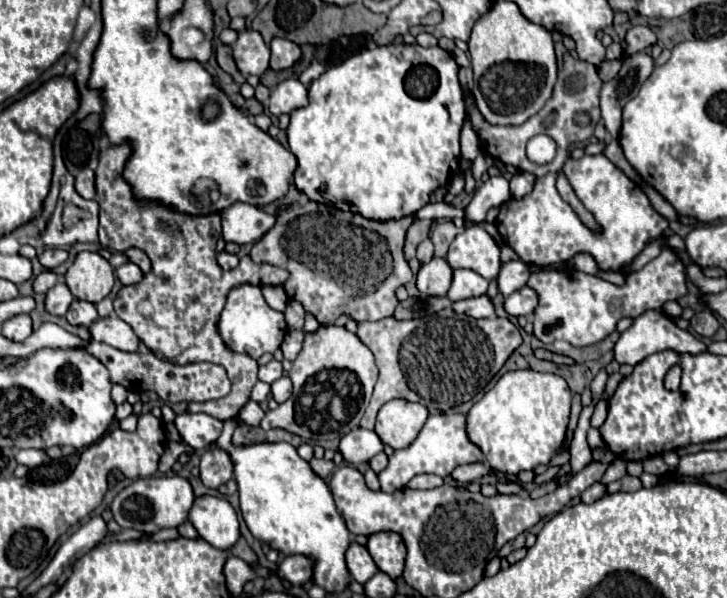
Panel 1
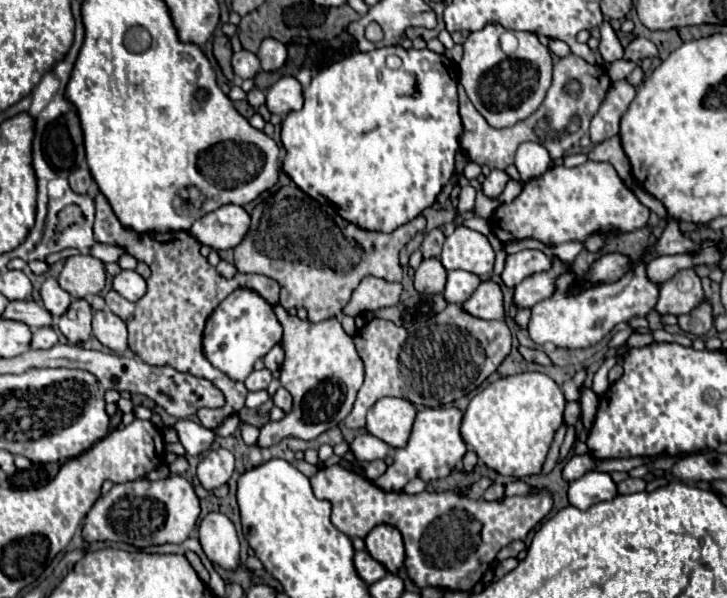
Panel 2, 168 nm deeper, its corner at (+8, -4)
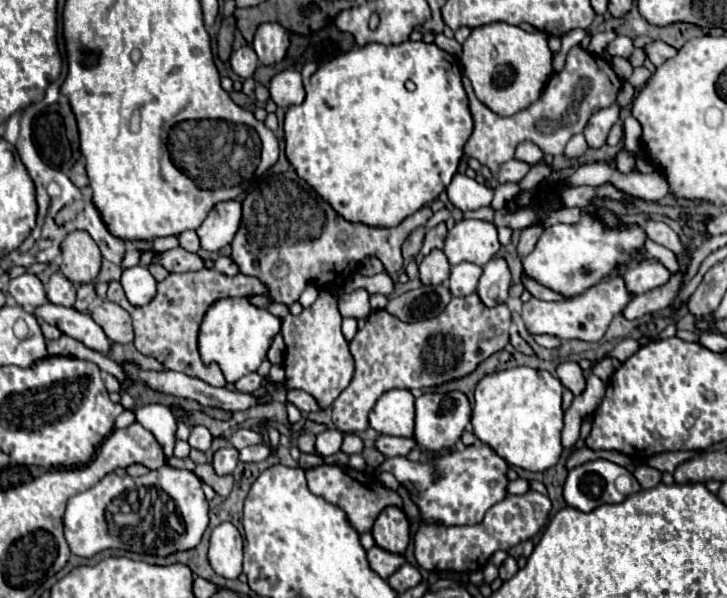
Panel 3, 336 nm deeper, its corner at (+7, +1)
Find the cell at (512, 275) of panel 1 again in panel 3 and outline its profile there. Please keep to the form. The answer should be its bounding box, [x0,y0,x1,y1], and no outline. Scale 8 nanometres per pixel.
[518,225,542,259]

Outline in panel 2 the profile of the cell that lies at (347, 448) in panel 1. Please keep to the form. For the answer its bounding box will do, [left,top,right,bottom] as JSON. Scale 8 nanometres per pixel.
[351,434,391,460]

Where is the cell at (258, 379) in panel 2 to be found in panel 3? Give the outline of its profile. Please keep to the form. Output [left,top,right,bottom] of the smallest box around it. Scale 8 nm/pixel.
[236,373,264,393]

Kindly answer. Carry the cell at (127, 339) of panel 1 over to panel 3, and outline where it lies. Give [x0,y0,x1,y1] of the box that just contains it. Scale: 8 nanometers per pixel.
[90,301,134,345]

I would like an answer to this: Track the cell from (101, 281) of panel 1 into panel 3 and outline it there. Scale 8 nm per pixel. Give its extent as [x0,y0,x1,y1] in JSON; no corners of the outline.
[60,231,102,283]

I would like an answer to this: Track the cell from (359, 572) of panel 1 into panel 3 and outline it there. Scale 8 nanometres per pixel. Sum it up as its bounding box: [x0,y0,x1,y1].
[366,545,406,579]

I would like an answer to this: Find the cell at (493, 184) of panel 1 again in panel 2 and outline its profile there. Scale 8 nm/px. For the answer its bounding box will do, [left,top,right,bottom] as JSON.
[483,170,509,198]

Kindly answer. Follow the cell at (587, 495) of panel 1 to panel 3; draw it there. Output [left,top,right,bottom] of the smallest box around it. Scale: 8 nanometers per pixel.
[564,459,628,511]

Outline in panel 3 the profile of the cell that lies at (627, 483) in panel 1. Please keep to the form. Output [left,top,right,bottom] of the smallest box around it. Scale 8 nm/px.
[632,465,662,489]

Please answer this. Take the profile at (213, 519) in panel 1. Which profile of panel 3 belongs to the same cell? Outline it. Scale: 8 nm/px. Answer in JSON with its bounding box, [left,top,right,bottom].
[208,521,242,579]

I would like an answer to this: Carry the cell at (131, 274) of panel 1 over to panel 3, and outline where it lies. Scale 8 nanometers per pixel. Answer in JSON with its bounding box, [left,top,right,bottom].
[120,267,156,305]

